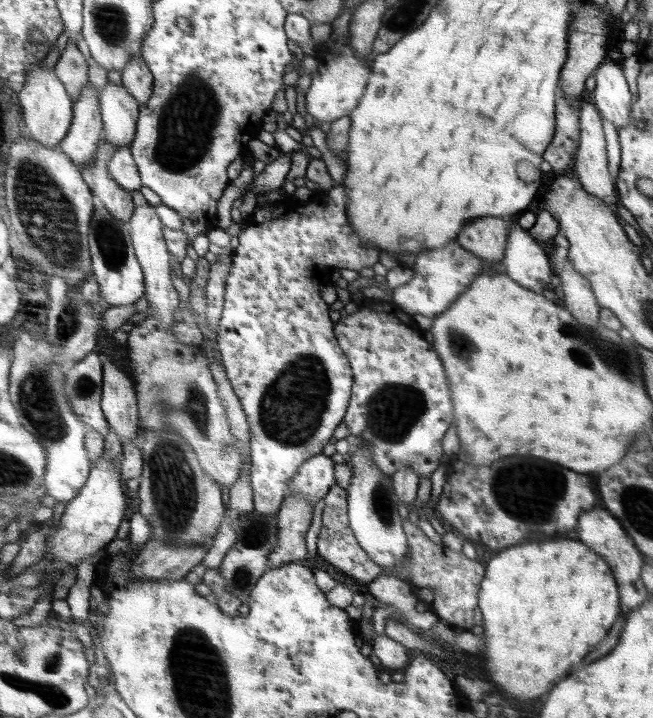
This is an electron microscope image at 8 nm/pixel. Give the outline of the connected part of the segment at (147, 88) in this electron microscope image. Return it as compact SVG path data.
M141 56L135 57L122 70L122 84L127 91L135 97L138 106L149 101L153 94L153 73L149 65Z

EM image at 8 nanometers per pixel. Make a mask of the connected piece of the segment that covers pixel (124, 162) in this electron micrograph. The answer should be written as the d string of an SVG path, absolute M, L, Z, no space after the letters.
M130 145L117 148L117 152L109 162L109 172L110 176L113 176L114 180L117 180L118 184L121 184L122 188L126 188L130 194L140 191L140 174L132 157Z

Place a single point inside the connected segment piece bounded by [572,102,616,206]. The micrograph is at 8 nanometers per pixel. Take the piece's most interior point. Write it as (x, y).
(591, 167)

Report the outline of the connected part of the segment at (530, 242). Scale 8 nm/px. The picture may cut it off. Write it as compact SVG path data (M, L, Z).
M509 224L509 237L505 248L505 257L502 264L506 265L507 276L514 282L521 284L528 290L536 290L536 293L542 294L544 289L550 286L551 262L548 254L538 245L528 231L518 224Z

